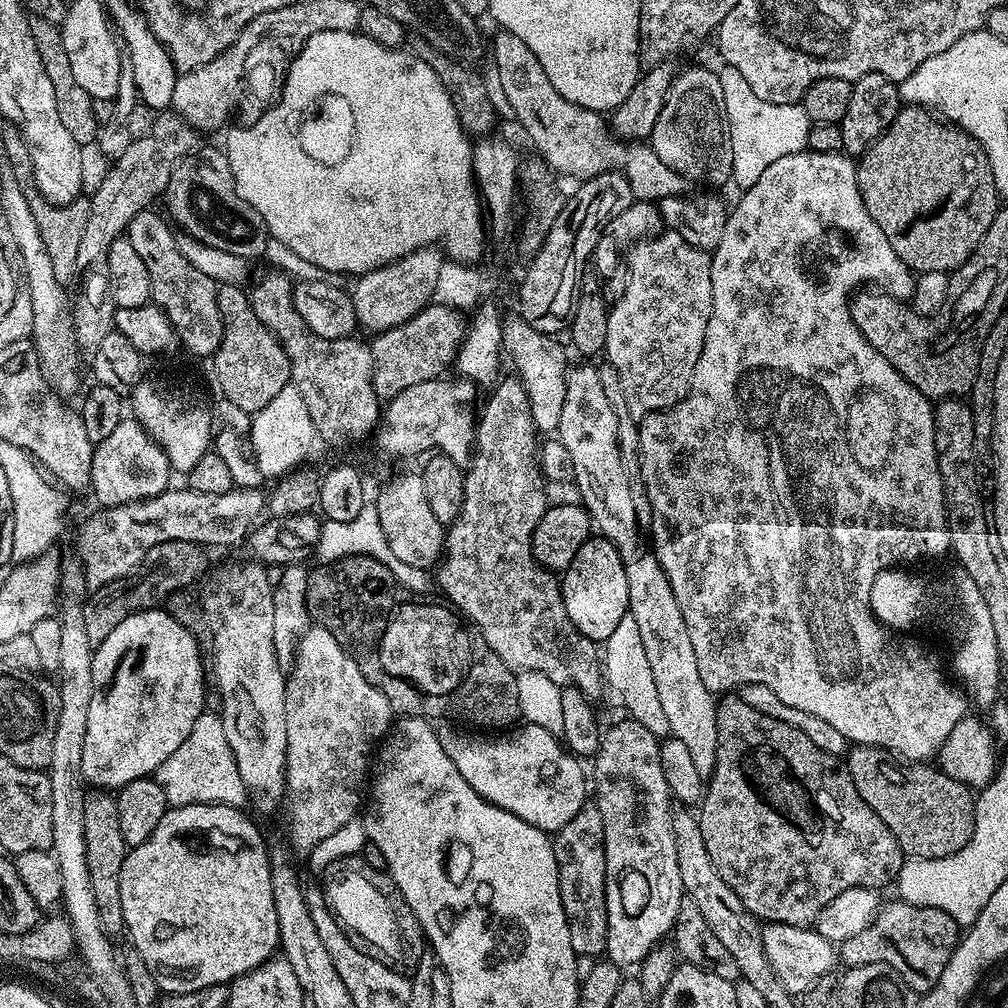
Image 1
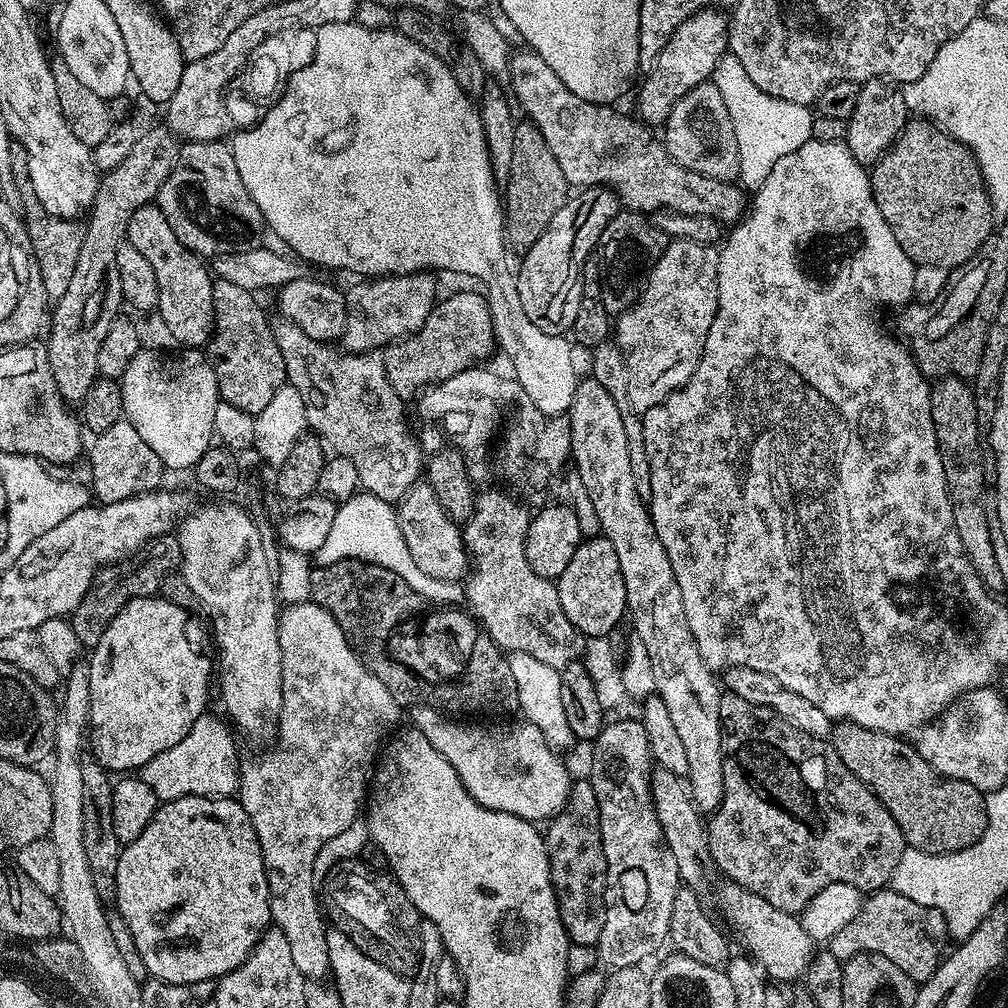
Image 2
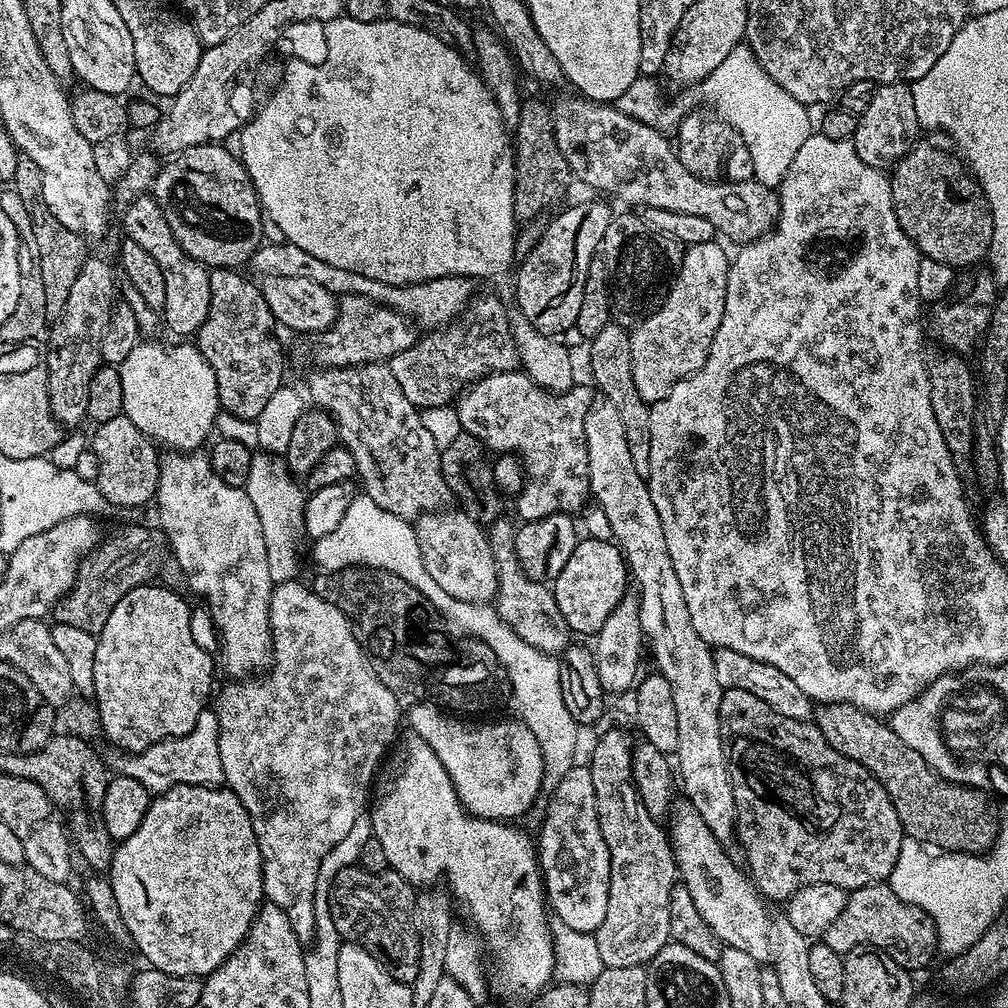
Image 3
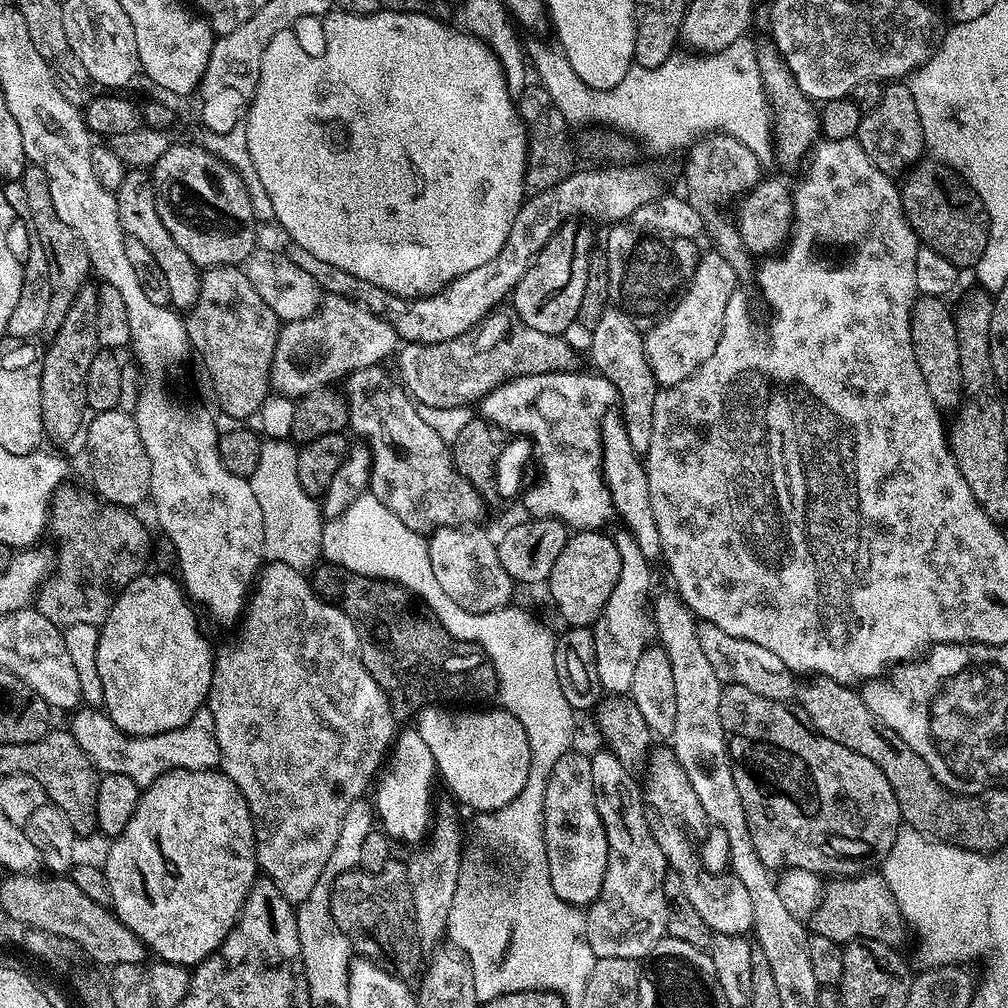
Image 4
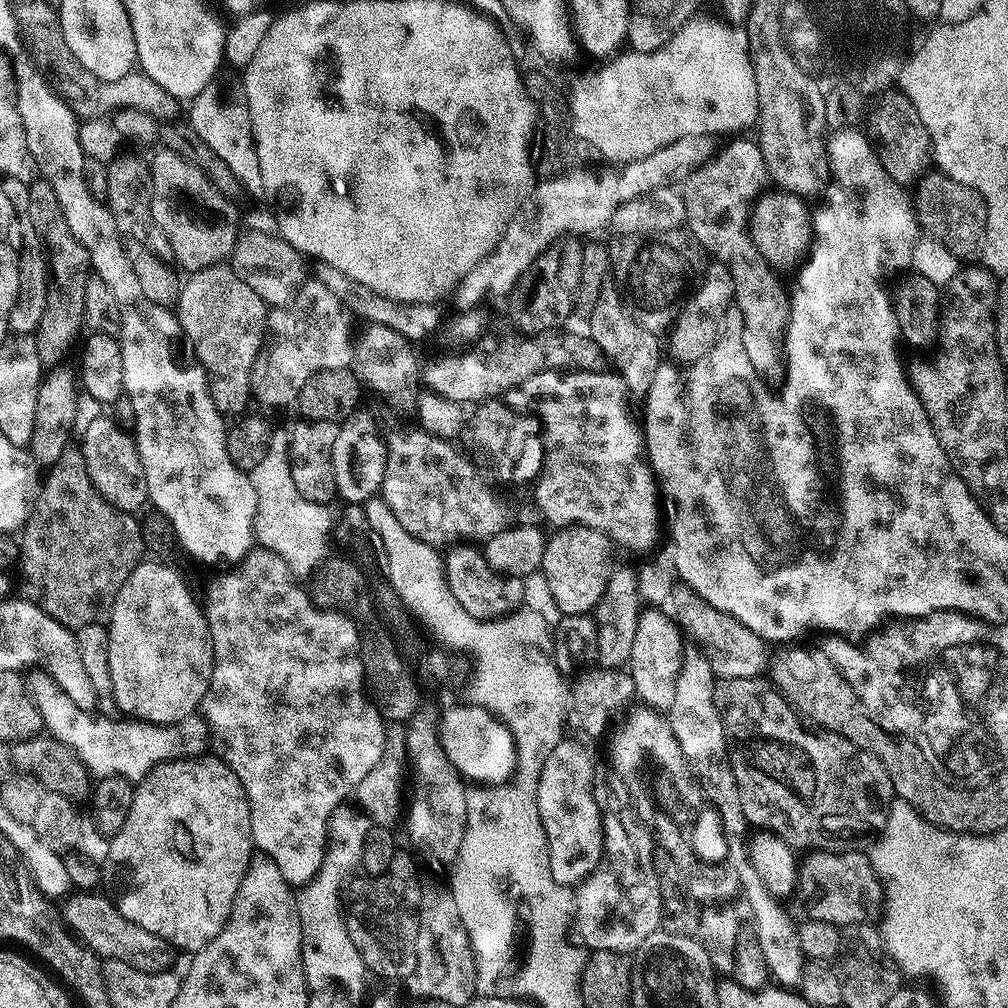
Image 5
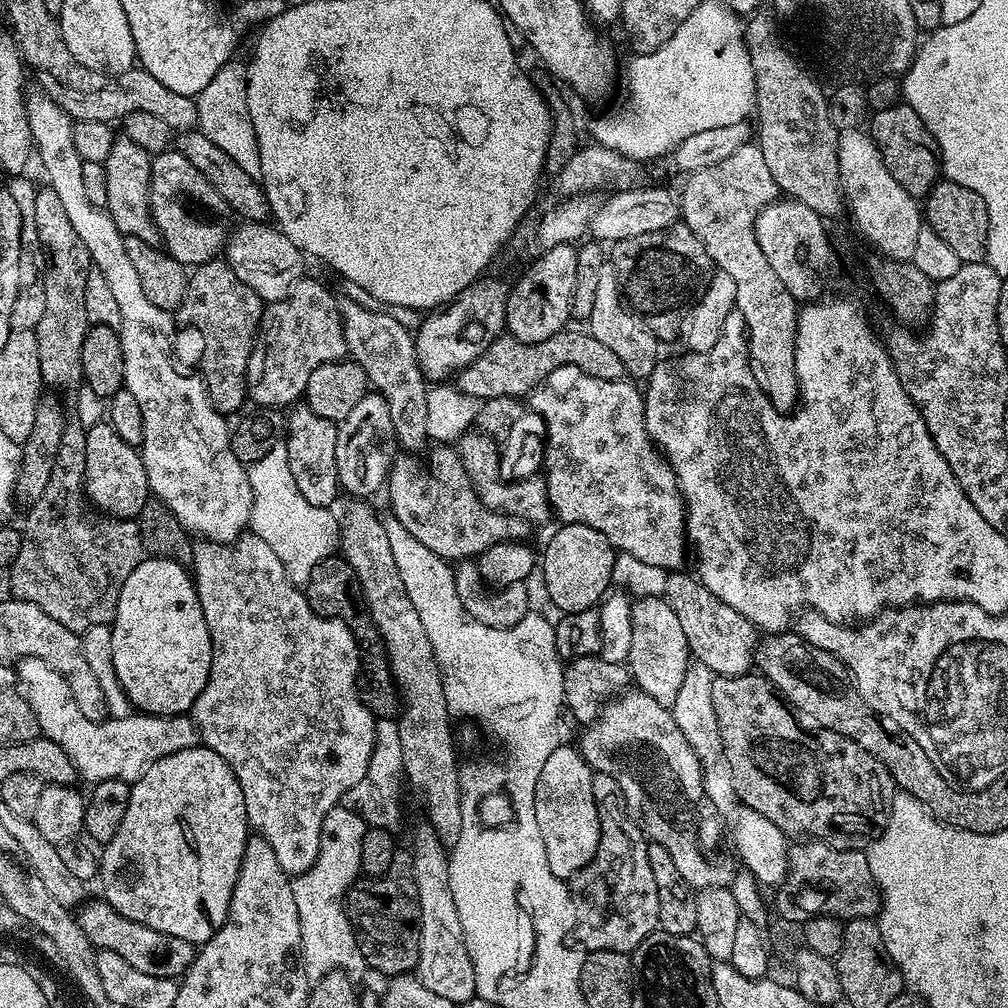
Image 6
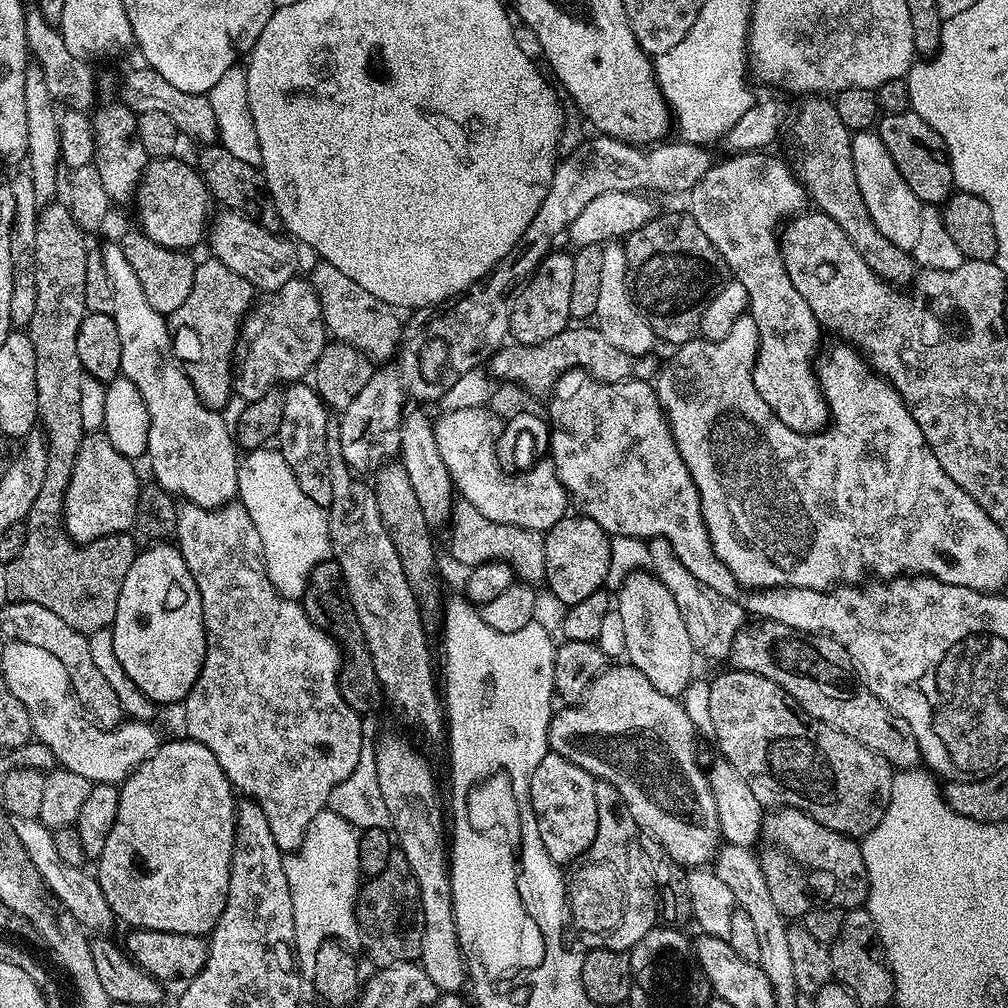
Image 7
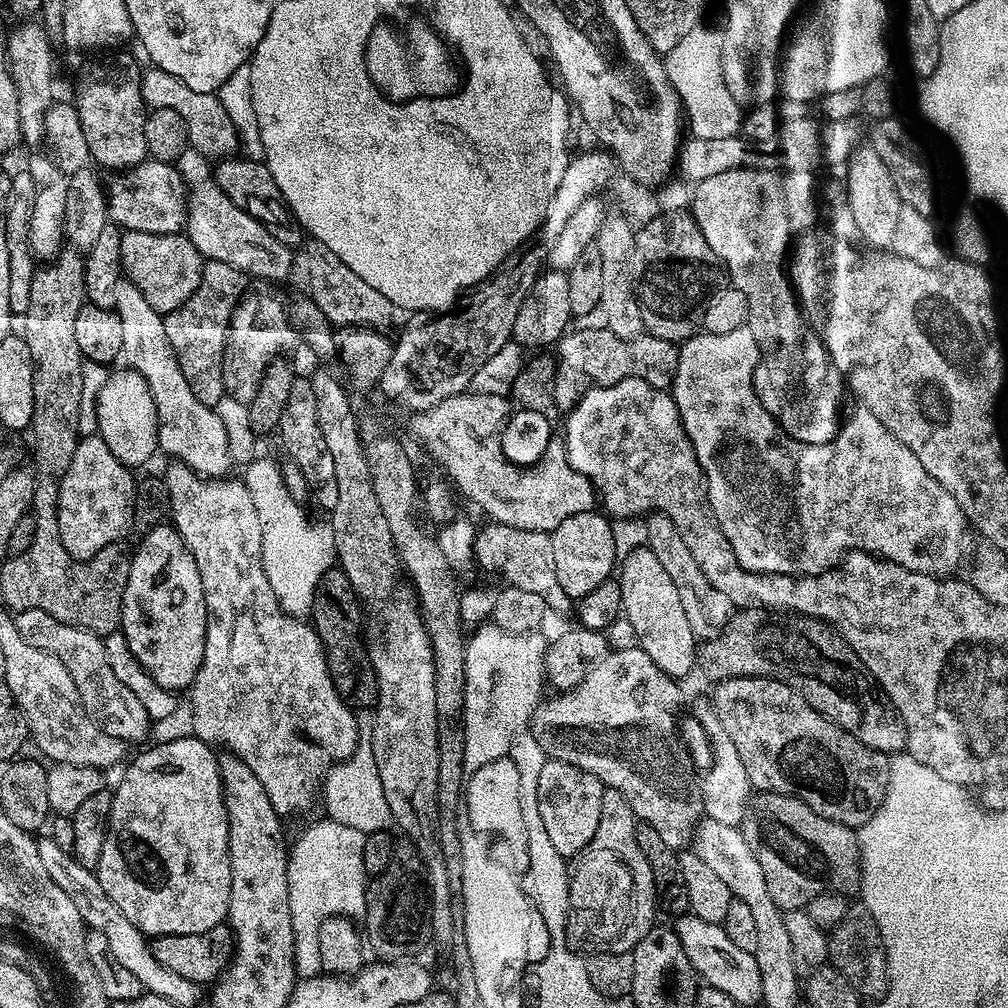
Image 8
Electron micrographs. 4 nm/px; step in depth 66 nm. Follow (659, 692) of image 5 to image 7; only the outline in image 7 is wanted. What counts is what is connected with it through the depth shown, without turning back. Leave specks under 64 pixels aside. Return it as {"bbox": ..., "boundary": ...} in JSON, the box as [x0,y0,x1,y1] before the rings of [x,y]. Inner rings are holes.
{"bbox":[616,570,696,698],"boundary":[[[641,570],[626,578],[616,594],[616,610],[625,629],[625,655],[629,663],[649,678],[656,690],[678,698],[694,678],[696,651],[674,596],[659,577],[646,573]]]}

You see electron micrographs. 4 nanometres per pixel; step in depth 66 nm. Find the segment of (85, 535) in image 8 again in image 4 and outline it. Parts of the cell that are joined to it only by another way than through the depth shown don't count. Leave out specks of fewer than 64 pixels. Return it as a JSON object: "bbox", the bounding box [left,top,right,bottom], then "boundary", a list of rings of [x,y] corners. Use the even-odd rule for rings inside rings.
{"bbox":[87,407,150,509],"boundary":[[[121,407],[95,413],[87,421],[88,452],[92,455],[92,484],[95,495],[109,504],[135,509],[149,499],[150,458],[142,446],[142,434],[136,425],[135,415]]]}

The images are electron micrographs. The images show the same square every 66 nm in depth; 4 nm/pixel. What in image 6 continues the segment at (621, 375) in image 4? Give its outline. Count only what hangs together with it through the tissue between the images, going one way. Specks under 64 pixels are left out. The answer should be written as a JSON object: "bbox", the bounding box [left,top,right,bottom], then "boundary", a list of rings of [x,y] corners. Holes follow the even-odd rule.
{"bbox":[586,267,661,378],"boundary":[[[604,267],[602,274],[598,277],[598,291],[594,298],[594,310],[590,310],[586,328],[591,336],[598,338],[598,342],[602,342],[602,346],[614,350],[614,354],[618,354],[618,358],[622,358],[624,371],[629,377],[647,378],[656,369],[658,357],[661,355],[661,353],[659,354],[661,345],[658,343],[655,334],[648,329],[647,323],[637,313],[626,307],[625,301],[622,299],[622,284],[618,279],[618,272],[615,267]]]}

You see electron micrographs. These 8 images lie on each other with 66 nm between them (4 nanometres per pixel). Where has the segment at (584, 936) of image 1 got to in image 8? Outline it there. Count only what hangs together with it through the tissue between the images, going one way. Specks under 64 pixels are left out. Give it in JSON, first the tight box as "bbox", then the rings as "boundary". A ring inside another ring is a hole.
{"bbox":[536,759,604,858],"boundary":[[[545,759],[536,779],[538,818],[542,818],[546,838],[550,838],[550,846],[554,846],[557,854],[565,858],[577,856],[588,845],[590,838],[594,838],[604,790],[598,777],[582,771],[578,766]]]}

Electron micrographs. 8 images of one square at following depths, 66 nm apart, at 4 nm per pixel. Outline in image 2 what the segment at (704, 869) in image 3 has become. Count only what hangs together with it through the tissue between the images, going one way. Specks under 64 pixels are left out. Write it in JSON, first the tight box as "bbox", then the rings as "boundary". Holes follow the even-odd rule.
{"bbox":[720,882,814,982],"boundary":[[[728,882],[725,883],[724,893],[720,896],[720,908],[724,911],[724,916],[728,919],[727,927],[740,935],[742,943],[748,947],[747,953],[751,959],[762,969],[765,977],[772,982],[780,982],[776,980],[796,980],[807,973],[814,959],[814,941],[810,938],[810,934],[806,934],[806,930],[802,930],[799,919],[791,912],[783,912],[774,906],[770,906],[770,902],[766,902],[764,898],[758,898],[756,894],[750,890],[746,890],[742,886]]]}

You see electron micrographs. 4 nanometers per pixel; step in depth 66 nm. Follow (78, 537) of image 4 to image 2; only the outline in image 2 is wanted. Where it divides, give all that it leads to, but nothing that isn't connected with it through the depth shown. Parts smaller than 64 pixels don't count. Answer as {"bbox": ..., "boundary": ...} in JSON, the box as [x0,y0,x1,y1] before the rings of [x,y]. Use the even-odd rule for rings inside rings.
{"bbox":[70,535,182,646],"boundary":[[[175,535],[160,536],[147,545],[145,560],[131,561],[132,568],[124,566],[109,566],[99,573],[98,579],[89,588],[82,602],[70,613],[70,623],[74,634],[78,634],[81,645],[94,646],[106,634],[110,622],[123,610],[136,596],[155,596],[159,593],[162,582],[168,573],[179,569],[182,561],[180,558],[180,541]]]}

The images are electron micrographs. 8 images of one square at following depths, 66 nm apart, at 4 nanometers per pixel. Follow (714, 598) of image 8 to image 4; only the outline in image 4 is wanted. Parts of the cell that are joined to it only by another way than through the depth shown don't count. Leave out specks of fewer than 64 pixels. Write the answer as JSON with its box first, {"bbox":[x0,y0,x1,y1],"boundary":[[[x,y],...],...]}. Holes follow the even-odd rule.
{"bbox":[696,623,797,702],"boundary":[[[701,623],[696,633],[698,642],[702,642],[702,651],[706,658],[710,658],[710,666],[714,666],[714,674],[718,674],[721,682],[746,686],[746,690],[754,690],[754,694],[762,694],[762,698],[781,702],[796,700],[797,679],[786,662],[778,658],[778,654],[773,654],[764,646],[758,646],[756,642],[746,642],[746,638],[734,638],[726,634],[726,630],[718,630],[718,626],[713,624]]]}

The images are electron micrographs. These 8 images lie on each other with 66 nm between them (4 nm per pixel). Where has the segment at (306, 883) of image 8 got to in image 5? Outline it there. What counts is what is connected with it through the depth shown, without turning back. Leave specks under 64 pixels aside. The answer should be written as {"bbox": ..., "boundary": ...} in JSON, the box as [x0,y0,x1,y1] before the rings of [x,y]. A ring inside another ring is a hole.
{"bbox":[296,802,373,994],"boundary":[[[348,802],[338,805],[328,819],[328,848],[324,851],[322,866],[316,877],[299,889],[296,909],[302,930],[302,966],[309,989],[339,986],[343,991],[355,994],[364,988],[366,969],[362,954],[358,954],[358,946],[350,942],[346,930],[342,893],[350,877],[360,868],[362,845],[373,826],[359,807]]]}

